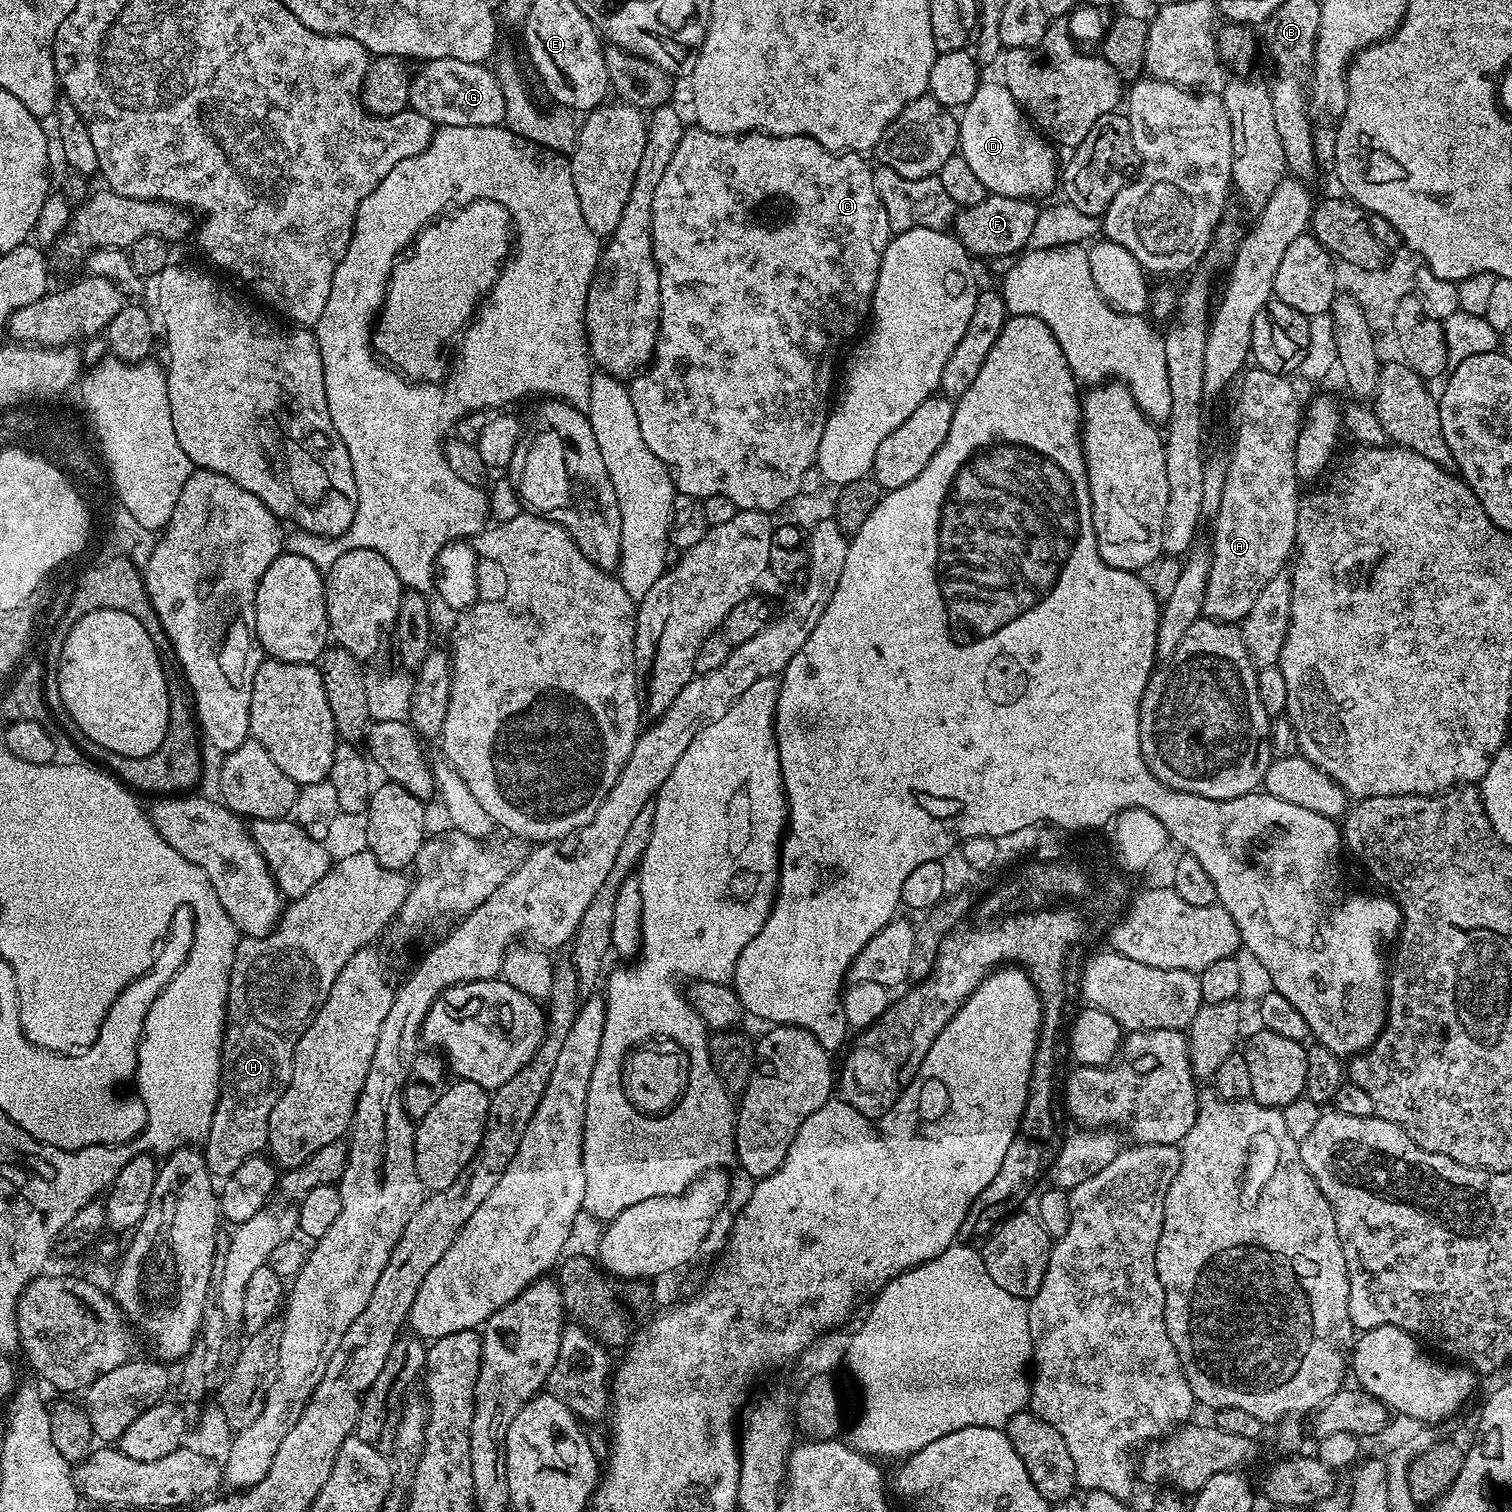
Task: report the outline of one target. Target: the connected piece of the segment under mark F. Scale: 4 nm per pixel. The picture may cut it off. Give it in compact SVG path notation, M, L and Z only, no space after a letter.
M989 194L978 206L960 208L954 221L954 235L973 257L1012 258L1029 247L1034 222L1041 209L1031 199Z

